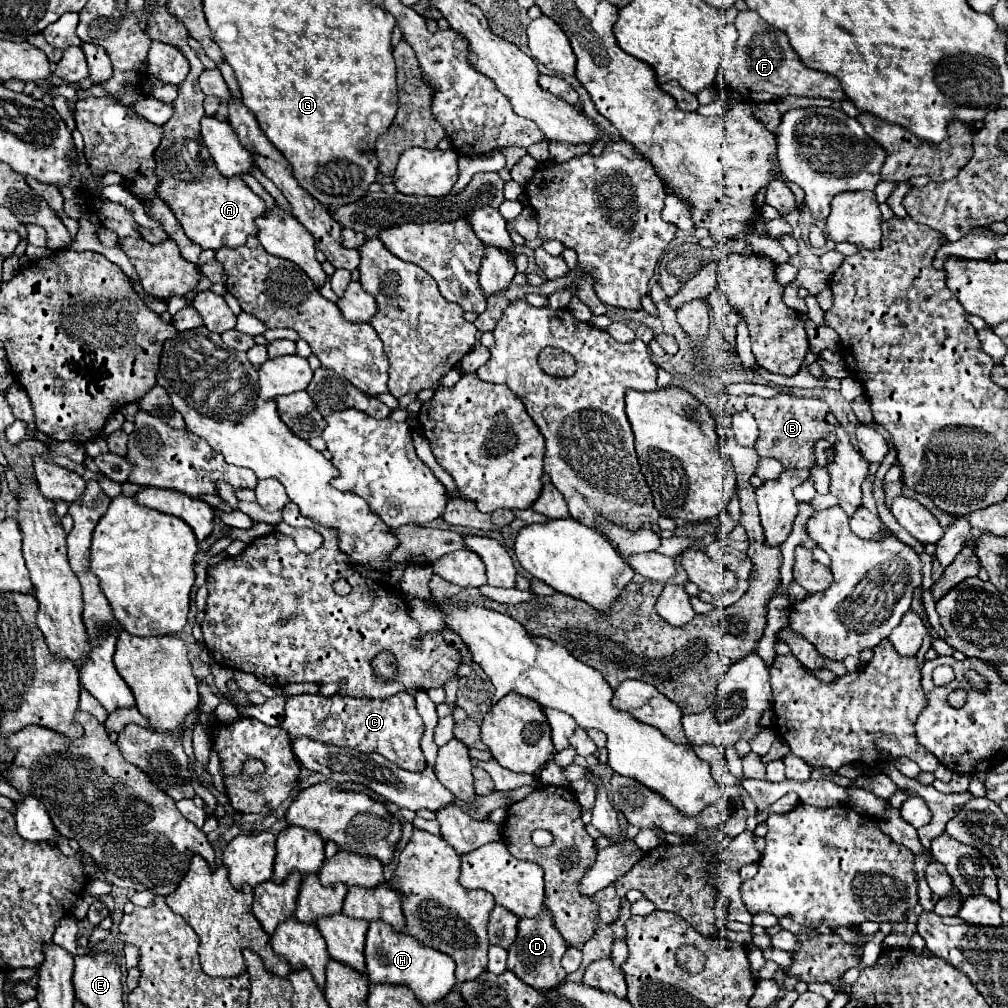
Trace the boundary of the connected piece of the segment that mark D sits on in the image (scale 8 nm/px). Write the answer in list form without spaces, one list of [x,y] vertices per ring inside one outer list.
[[[545,910],[537,918],[523,918],[523,920],[519,920],[517,940],[509,948],[509,956],[507,956],[507,970],[513,972],[519,980],[523,980],[525,984],[533,986],[539,992],[553,990],[567,976],[567,972],[561,968],[561,958],[563,958],[565,950],[567,950],[567,944],[559,936],[557,928],[553,926],[551,912]]]

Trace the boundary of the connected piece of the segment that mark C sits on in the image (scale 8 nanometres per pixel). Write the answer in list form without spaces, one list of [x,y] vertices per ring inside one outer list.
[[[407,692],[389,696],[387,700],[383,700],[383,698],[351,698],[351,696],[343,696],[343,694],[335,694],[329,698],[323,694],[289,696],[287,704],[285,704],[285,718],[281,722],[281,728],[285,728],[289,732],[291,740],[295,740],[297,736],[307,736],[307,738],[315,738],[315,740],[325,742],[325,744],[347,746],[347,748],[355,748],[359,752],[383,754],[387,760],[391,760],[393,764],[397,764],[403,770],[423,772],[427,766],[425,756],[421,752],[421,746],[419,746],[419,740],[423,736],[423,720],[417,714],[415,698]]]

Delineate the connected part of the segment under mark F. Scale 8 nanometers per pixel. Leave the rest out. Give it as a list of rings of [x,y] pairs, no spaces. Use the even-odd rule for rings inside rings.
[[[755,10],[739,12],[735,20],[735,28],[739,32],[735,54],[729,66],[723,72],[723,82],[739,92],[743,100],[749,102],[777,102],[785,96],[805,96],[805,98],[829,98],[829,100],[845,100],[845,92],[841,82],[831,74],[823,74],[819,70],[807,68],[797,52],[791,48],[789,38],[767,24]]]

